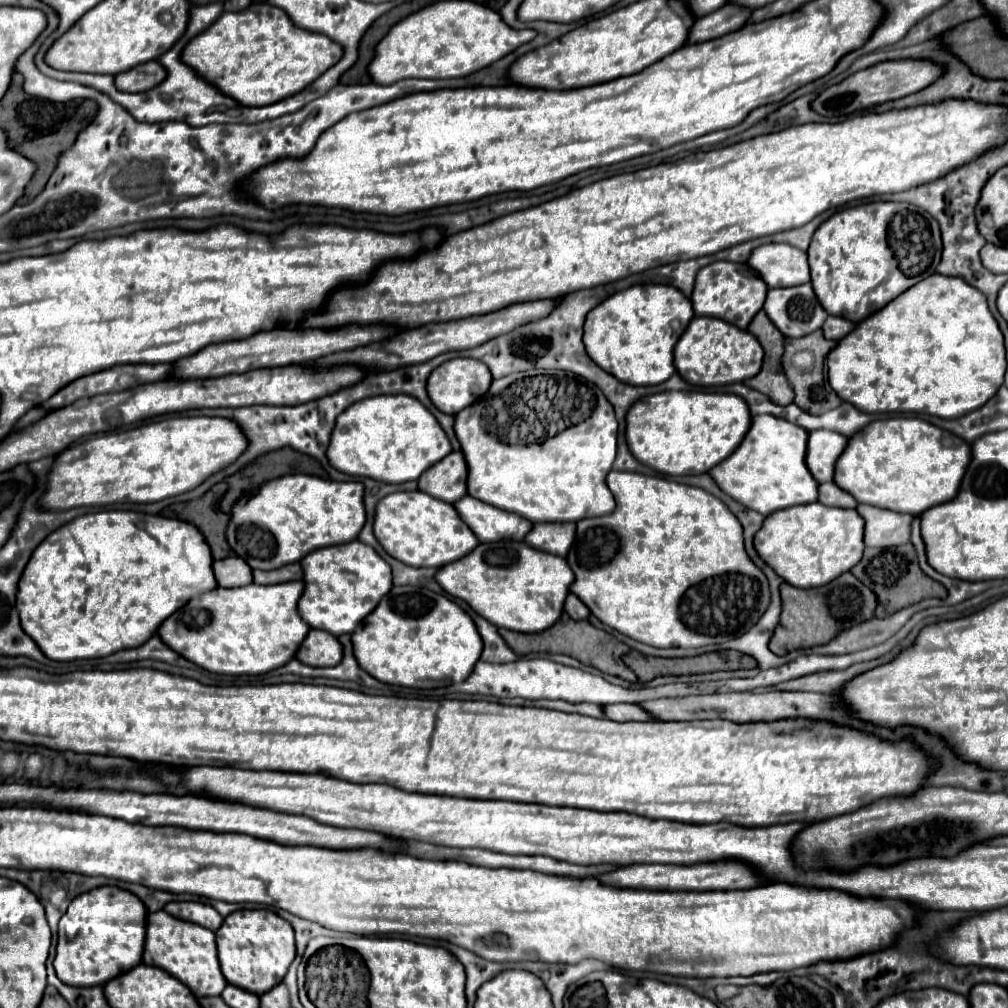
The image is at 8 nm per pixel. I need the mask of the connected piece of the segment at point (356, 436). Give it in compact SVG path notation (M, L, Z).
M391 394L371 396L345 408L345 412L337 416L327 458L339 472L401 484L417 480L429 466L445 458L449 452L449 440L429 410L417 398Z

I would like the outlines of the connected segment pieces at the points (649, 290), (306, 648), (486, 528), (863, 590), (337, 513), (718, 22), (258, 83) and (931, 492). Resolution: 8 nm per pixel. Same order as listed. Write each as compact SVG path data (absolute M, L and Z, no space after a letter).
M637 284L609 296L587 314L583 344L591 360L617 380L633 386L661 384L675 374L673 346L693 316L691 302L681 290L667 284Z
M309 630L295 658L307 666L337 666L343 656L339 640L325 630Z
M471 496L457 500L453 506L459 512L461 520L479 538L479 542L499 542L499 540L521 542L527 536L527 530L531 530L533 526L531 522L527 522L525 518L519 518L517 514L499 510Z
M851 572L841 574L839 578L835 578L835 582L827 586L811 590L795 588L783 582L779 592L781 592L781 620L779 626L773 630L769 642L769 650L777 656L783 656L797 648L811 648L833 640L839 630L871 620L873 610L877 606L875 594L865 584L861 584Z
M287 474L265 482L257 494L233 504L225 538L231 550L253 570L275 570L299 562L317 548L353 542L363 524L361 482L335 482L309 474Z
M727 4L715 10L715 14L707 14L707 18L699 18L699 22L693 22L685 44L699 44L699 42L715 40L715 38L721 38L723 34L735 32L745 24L749 14L751 12L745 8Z
M255 2L241 12L223 12L205 32L187 42L181 58L241 106L267 106L309 86L341 56L343 48L327 36L297 28L281 8Z
M921 418L875 420L847 440L843 454L835 462L833 482L859 504L921 514L957 494L969 454L971 446L959 436Z

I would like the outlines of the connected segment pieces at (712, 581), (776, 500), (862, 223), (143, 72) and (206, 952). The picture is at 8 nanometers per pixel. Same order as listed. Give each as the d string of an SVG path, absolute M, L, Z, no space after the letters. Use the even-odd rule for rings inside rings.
M611 470L607 486L617 502L613 514L579 520L577 538L567 554L575 574L571 592L585 602L591 614L617 632L655 648L721 644L759 620L769 602L767 578L747 558L741 524L719 498L695 486L639 472Z
M771 414L753 416L751 428L731 456L709 470L715 484L739 504L767 516L775 510L817 500L817 480L805 466L807 430Z
M883 200L851 206L841 212L835 212L815 230L807 250L810 283L813 284L813 290L821 306L831 316L843 316L851 318L851 322L861 322L863 318L881 310L887 302L891 302L903 290L911 288L923 278L923 274L911 278L905 276L899 270L895 256L901 262L905 262L907 234L931 234L927 230L927 218L925 218L927 212L911 204L909 208L903 210L901 208L903 208L901 202L883 202Z
M145 62L143 66L135 66L123 74L115 76L115 86L121 92L145 92L155 88L167 76L165 68L159 62Z
M163 910L151 912L147 918L147 940L145 940L143 962L149 966L157 966L175 976L185 986L189 986L197 998L219 996L227 986L217 960L215 934L199 924L173 918Z

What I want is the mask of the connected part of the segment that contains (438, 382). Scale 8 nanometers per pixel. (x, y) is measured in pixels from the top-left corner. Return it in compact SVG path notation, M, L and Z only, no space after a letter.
M455 358L443 362L439 368L431 372L431 376L427 378L427 394L435 408L439 408L445 414L457 414L459 410L475 402L479 394L485 394L487 388L491 386L491 380L493 380L491 372L487 370L487 366L483 366L483 362L473 358Z

